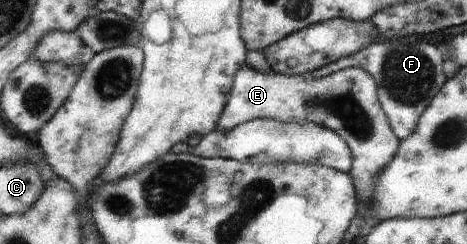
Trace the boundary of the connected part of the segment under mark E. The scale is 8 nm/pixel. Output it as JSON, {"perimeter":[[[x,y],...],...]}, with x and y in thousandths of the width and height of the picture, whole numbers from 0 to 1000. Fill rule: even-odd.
{"perimeter":[[[525,262],[505,295],[486,398],[467,500],[469,533],[499,533],[507,512],[542,488],[574,484],[600,504],[668,500],[722,545],[754,631],[747,717],[769,816],[769,869],[782,861],[801,885],[792,840],[801,730],[837,664],[854,615],[857,578],[814,439],[805,344],[784,295],[767,279],[741,279],[696,320],[670,320],[662,303],[619,311],[585,291],[561,299]]]}

